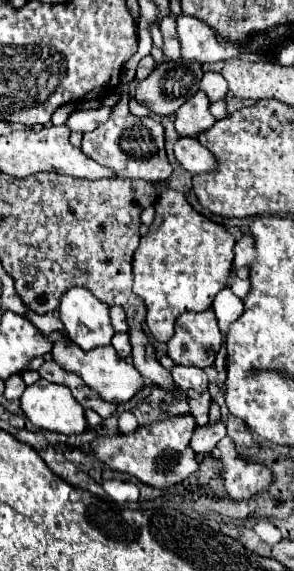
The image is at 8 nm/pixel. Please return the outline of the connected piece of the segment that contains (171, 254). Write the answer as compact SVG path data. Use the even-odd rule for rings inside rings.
M164 190L154 208L156 218L132 258L134 294L146 302L150 334L158 342L168 342L174 334L174 322L182 312L208 310L214 296L228 286L236 238L222 224L196 212L178 190Z

